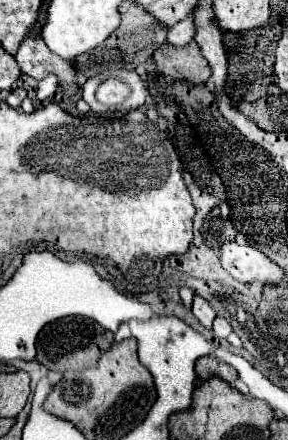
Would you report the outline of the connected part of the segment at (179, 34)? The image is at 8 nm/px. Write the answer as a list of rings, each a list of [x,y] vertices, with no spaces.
[[[185,18],[181,22],[177,22],[169,32],[167,32],[167,42],[173,46],[187,46],[193,40],[195,34],[195,26],[193,26],[193,18]]]

